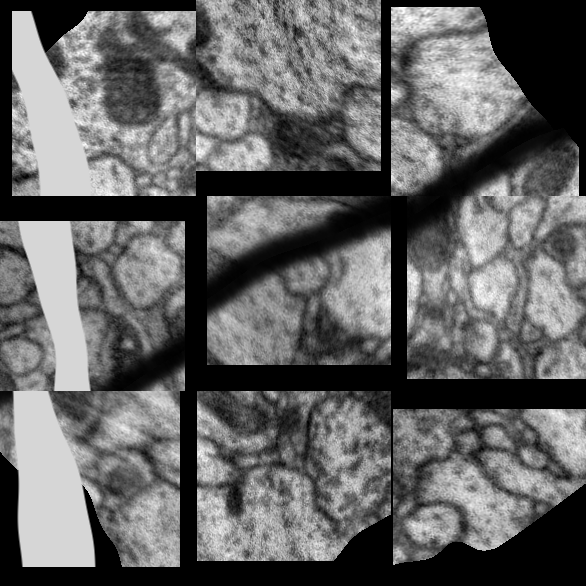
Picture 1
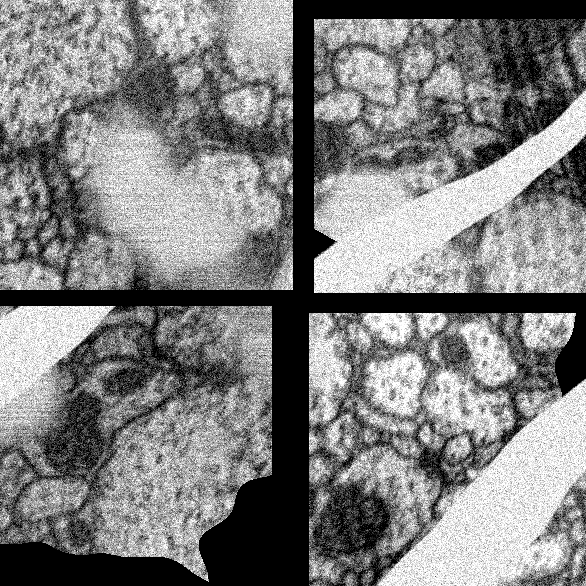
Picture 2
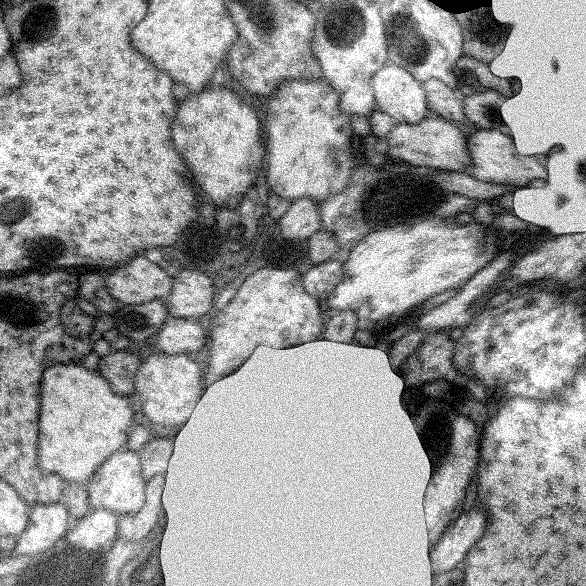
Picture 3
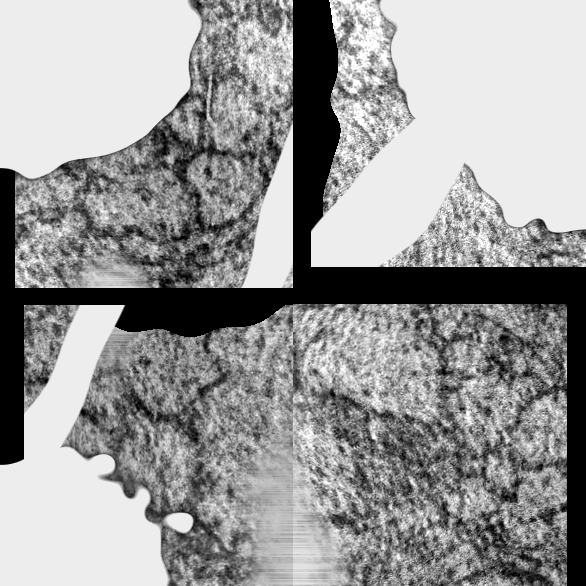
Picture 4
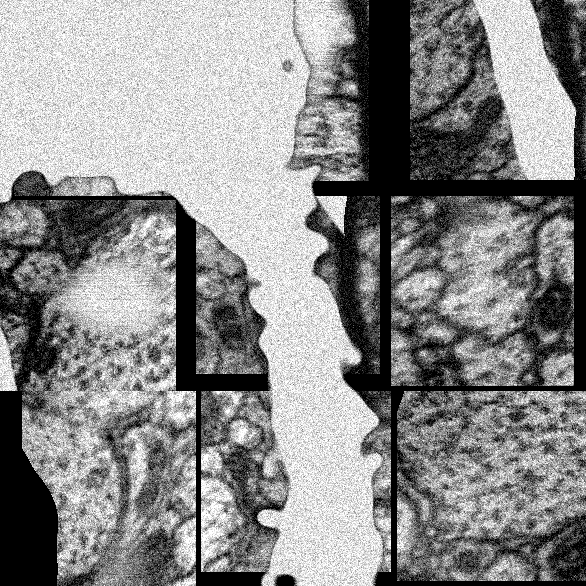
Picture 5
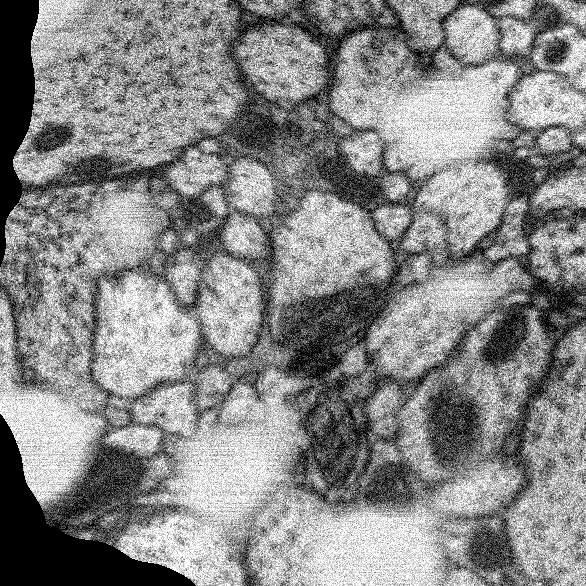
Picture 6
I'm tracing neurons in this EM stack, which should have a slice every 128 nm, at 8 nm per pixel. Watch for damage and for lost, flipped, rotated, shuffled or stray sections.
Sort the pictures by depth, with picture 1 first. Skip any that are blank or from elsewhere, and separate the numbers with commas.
1, 3, 6, 4, 2, 5

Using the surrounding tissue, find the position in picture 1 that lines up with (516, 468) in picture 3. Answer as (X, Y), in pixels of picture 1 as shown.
(262, 501)

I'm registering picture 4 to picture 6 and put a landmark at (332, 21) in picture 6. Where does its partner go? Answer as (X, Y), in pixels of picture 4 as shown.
(107, 409)

